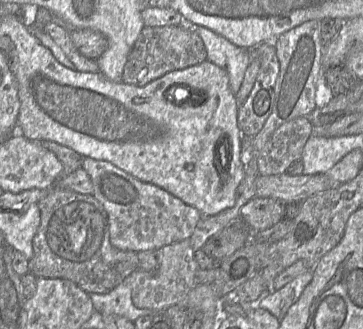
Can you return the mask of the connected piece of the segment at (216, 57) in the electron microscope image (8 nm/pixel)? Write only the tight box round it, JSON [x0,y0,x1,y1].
[188,24,250,95]

